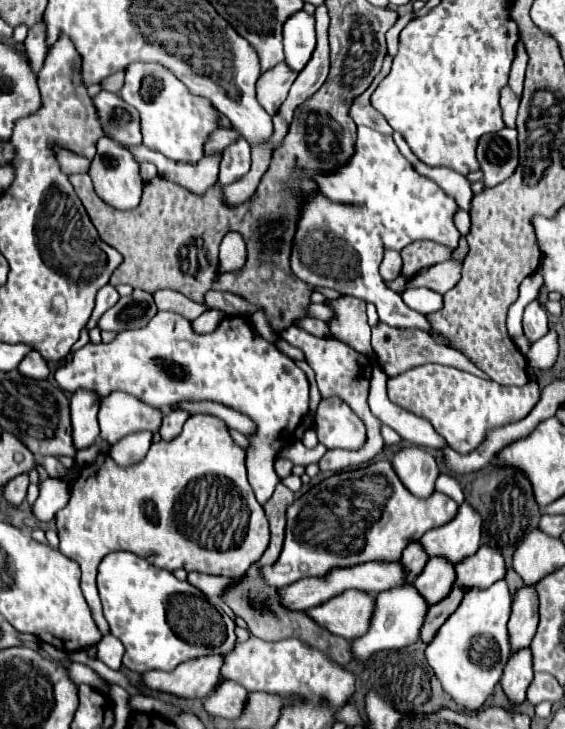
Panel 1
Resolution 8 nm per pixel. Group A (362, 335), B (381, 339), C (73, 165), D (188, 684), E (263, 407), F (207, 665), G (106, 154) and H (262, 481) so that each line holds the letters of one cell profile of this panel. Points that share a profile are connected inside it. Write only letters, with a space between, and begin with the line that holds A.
A
B
C
D F
E H
G

